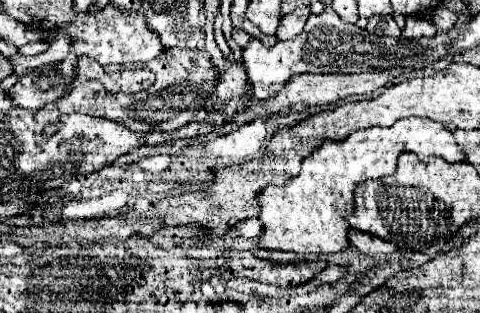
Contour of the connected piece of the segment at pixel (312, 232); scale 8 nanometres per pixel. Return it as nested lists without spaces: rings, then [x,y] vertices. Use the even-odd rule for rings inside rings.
[[[403,118],[389,128],[373,126],[353,132],[345,140],[325,140],[319,148],[315,148],[315,152],[303,158],[301,172],[297,176],[289,178],[283,186],[267,184],[259,190],[259,220],[263,224],[259,246],[297,254],[331,254],[345,250],[349,246],[349,224],[343,218],[353,208],[355,184],[393,174],[397,156],[405,150],[417,154],[419,158],[439,156],[447,162],[463,160],[463,152],[455,144],[451,132],[443,124],[427,118]]]

